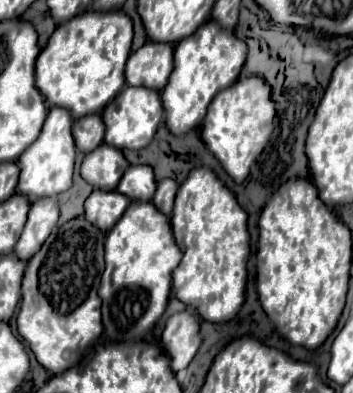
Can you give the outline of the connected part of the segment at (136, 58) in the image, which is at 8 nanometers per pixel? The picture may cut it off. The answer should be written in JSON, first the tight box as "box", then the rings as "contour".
{"box":[126,41,174,89],"contour":[[[148,41],[134,51],[126,63],[126,81],[132,87],[162,89],[174,67],[172,47],[166,43]]]}

